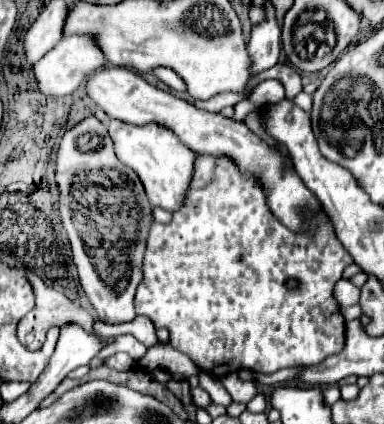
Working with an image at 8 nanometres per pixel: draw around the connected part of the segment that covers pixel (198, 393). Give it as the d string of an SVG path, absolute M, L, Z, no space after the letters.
M200 386L191 389L190 392L192 400L199 407L205 408L212 402L208 393L206 393L206 391L204 391Z

